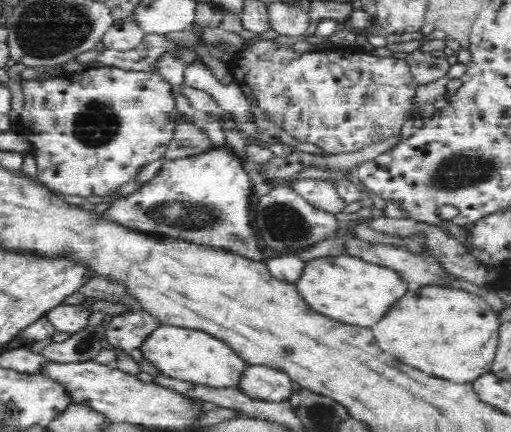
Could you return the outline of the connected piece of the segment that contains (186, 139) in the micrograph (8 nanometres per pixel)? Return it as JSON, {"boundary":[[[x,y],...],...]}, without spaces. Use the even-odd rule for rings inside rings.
{"boundary":[[[181,118],[179,122],[180,126],[177,127],[173,141],[170,142],[168,150],[164,154],[165,159],[199,156],[199,154],[205,154],[215,148],[208,136],[186,118]]]}

